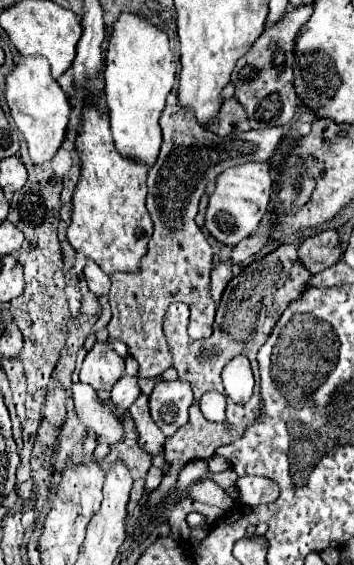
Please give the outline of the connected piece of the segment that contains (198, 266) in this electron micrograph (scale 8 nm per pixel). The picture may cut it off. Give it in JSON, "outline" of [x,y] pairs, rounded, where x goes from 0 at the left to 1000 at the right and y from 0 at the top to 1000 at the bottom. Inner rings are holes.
{"outline":[[[480,172],[480,179],[463,189],[463,200],[452,207],[452,228],[458,228],[458,260],[446,285],[424,296],[418,306],[418,352],[412,366],[435,391],[435,416],[418,430],[407,462],[395,462],[390,483],[322,483],[311,490],[316,508],[305,519],[305,533],[316,543],[316,565],[305,572],[311,596],[333,596],[362,611],[367,628],[395,642],[395,667],[441,667],[458,664],[475,650],[486,650],[486,632],[475,625],[475,607],[463,596],[460,568],[463,550],[480,536],[514,533],[542,540],[537,547],[537,570],[531,591],[548,602],[593,596],[602,586],[602,572],[610,558],[610,536],[593,529],[588,504],[593,504],[593,480],[599,480],[599,441],[571,416],[565,402],[548,395],[548,384],[559,377],[559,356],[588,327],[588,320],[605,320],[627,303],[644,296],[701,288],[701,285],[757,285],[785,260],[791,246],[802,242],[797,225],[746,225],[723,232],[695,232],[678,239],[644,239],[616,242],[605,235],[588,235],[554,218],[554,207],[531,200],[520,189],[508,189],[503,179]]]}

